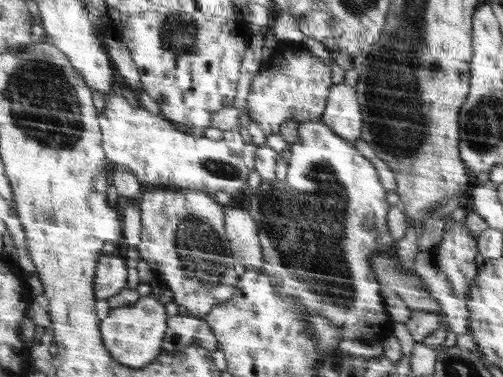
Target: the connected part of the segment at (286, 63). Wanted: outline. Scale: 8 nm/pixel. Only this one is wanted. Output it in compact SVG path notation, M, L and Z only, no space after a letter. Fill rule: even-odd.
M270 42L268 52L273 56L269 61L271 67L260 69L255 74L244 109L266 136L280 133L281 124L289 120L300 123L319 119L328 105L327 93L333 85L331 66L326 65L316 54L311 51L289 53L284 48L285 42Z

